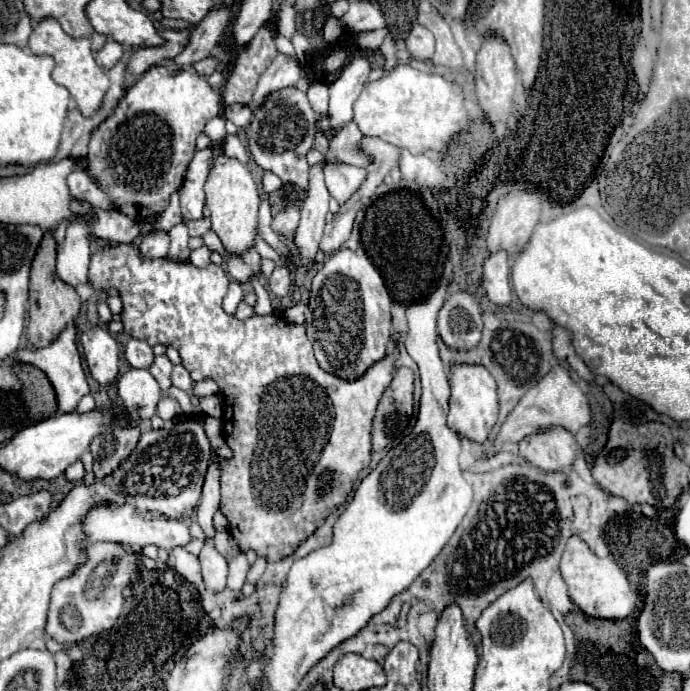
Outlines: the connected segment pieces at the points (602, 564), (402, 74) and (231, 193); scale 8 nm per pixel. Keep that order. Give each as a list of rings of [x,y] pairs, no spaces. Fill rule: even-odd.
[[[572,535],[568,539],[564,555],[562,555],[560,571],[562,571],[562,577],[568,585],[570,599],[586,615],[598,617],[598,619],[626,619],[636,611],[638,595],[630,587],[622,567],[612,557],[604,557],[604,559],[596,557],[578,535]]]
[[[396,65],[380,79],[364,85],[364,91],[354,103],[352,121],[366,137],[380,137],[412,153],[422,153],[426,149],[444,153],[452,135],[468,127],[470,117],[466,113],[462,89],[454,81],[442,75],[422,73],[410,65]]]
[[[216,155],[210,167],[208,181],[204,185],[206,191],[206,207],[212,217],[212,229],[224,243],[228,253],[242,253],[254,245],[254,235],[258,227],[258,207],[260,207],[260,191],[254,175],[246,165],[228,155]]]

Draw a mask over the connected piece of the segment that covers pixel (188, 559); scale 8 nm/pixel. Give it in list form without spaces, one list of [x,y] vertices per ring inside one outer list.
[[[175,547],[173,555],[176,558],[176,571],[180,575],[184,575],[188,581],[192,581],[196,587],[202,587],[202,577],[200,577],[200,563],[196,561],[196,557],[188,555],[184,547]]]

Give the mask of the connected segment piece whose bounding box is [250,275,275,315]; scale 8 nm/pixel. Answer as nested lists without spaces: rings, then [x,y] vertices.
[[[252,275],[250,282],[254,287],[257,296],[257,302],[254,306],[254,312],[258,315],[269,315],[274,313],[268,291],[258,275]]]

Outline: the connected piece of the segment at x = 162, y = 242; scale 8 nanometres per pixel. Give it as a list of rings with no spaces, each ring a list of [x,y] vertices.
[[[154,231],[148,233],[142,243],[140,243],[140,253],[148,259],[158,259],[158,257],[166,257],[168,255],[168,247],[170,247],[170,237],[168,233],[162,231]]]

